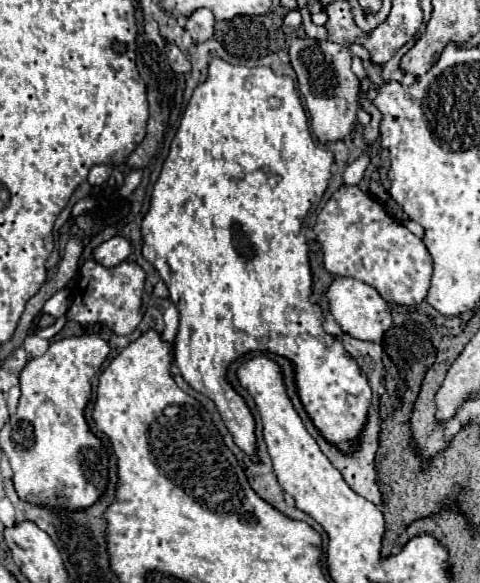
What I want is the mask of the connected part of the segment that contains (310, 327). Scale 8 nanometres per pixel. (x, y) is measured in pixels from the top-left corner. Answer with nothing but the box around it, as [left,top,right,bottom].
[141,59,371,463]

